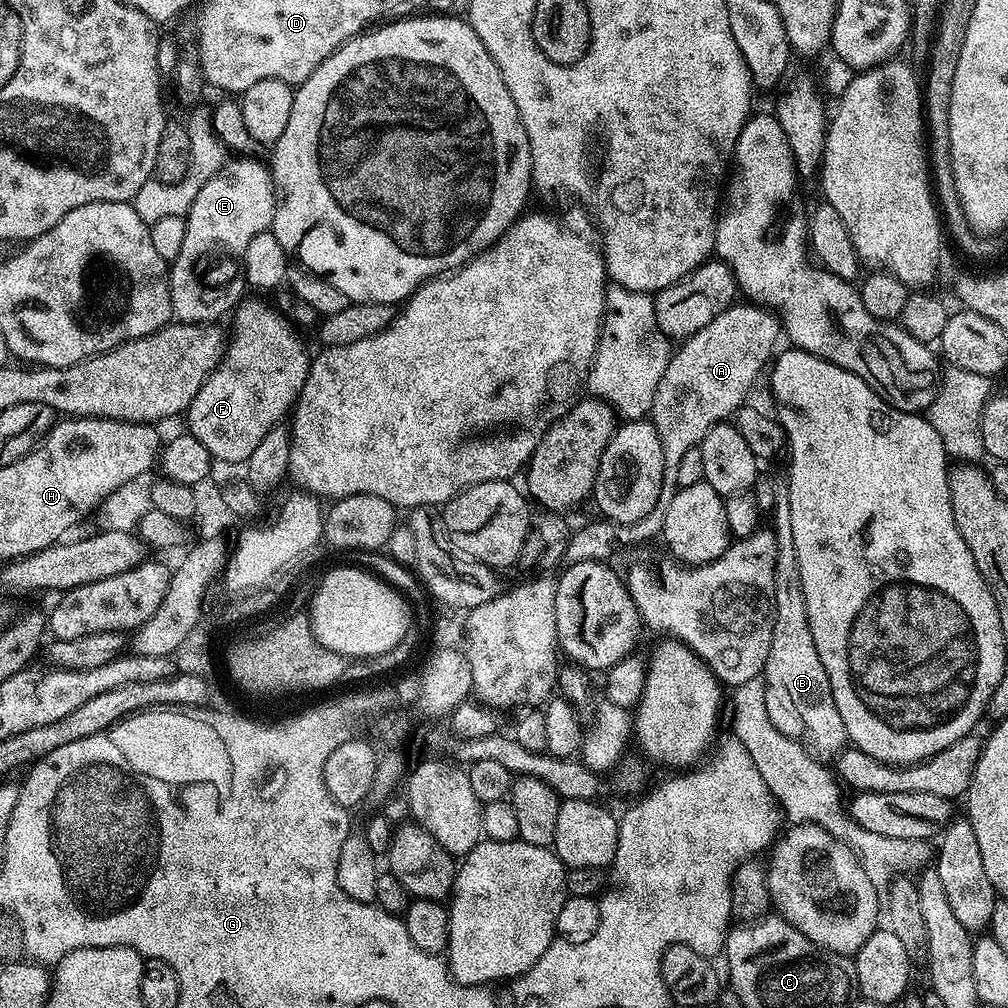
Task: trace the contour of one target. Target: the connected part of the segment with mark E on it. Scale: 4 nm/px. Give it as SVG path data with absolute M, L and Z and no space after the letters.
M229 159L218 174L198 190L198 198L194 198L194 206L190 206L186 238L169 269L172 312L179 323L213 323L224 312L229 313L241 297L241 281L232 281L239 277L240 259L254 234L271 229L272 215L276 213L272 173L265 161L263 164L256 159Z

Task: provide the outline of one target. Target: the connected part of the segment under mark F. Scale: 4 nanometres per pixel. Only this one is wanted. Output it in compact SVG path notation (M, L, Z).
M244 298L235 305L232 340L230 336L219 363L188 407L187 431L210 450L213 461L243 465L258 442L295 409L308 377L310 352L300 341L301 333L279 308L268 304Z

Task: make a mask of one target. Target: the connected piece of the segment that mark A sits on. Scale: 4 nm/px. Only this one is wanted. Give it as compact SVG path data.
M751 302L740 303L722 310L710 326L702 326L702 330L689 336L673 351L666 374L662 374L662 382L658 382L654 390L650 422L662 442L665 473L675 473L682 454L697 447L715 424L727 421L747 401L744 399L752 383L764 367L764 371L769 367L777 351L776 339L782 336L779 319L769 309Z

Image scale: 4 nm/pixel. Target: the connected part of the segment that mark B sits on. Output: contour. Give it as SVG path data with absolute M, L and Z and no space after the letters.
M780 520L780 536L776 539L778 558L774 566L774 610L772 611L772 637L770 654L766 654L762 679L764 681L764 698L766 714L778 731L799 740L800 745L812 760L821 762L835 761L849 743L846 726L842 726L842 714L834 706L834 694L830 690L830 678L826 678L826 666L814 650L814 636L806 618L806 596L802 594L802 574L798 574L798 554L794 546L794 534L790 530L790 520Z

